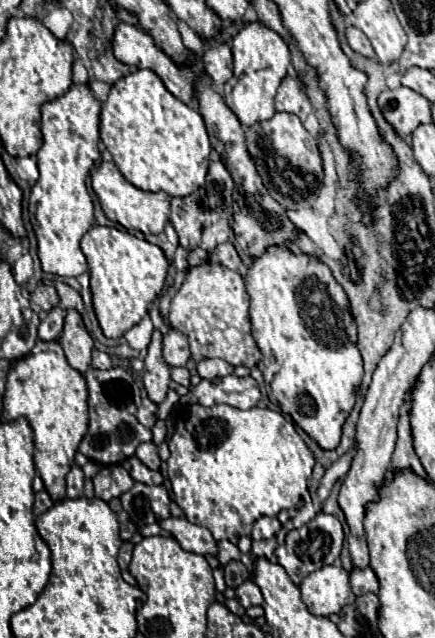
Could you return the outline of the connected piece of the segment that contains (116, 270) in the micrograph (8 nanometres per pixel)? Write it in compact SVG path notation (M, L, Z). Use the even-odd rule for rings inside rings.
M93 225L83 235L81 251L85 253L89 263L93 309L97 321L105 337L119 339L147 315L149 305L163 291L169 263L157 245L145 239L137 239L127 231L101 225Z

